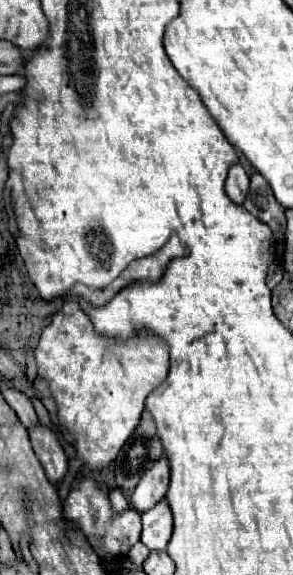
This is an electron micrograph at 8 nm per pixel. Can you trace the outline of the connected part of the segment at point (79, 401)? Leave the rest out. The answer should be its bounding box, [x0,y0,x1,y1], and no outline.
[35,302,169,470]

